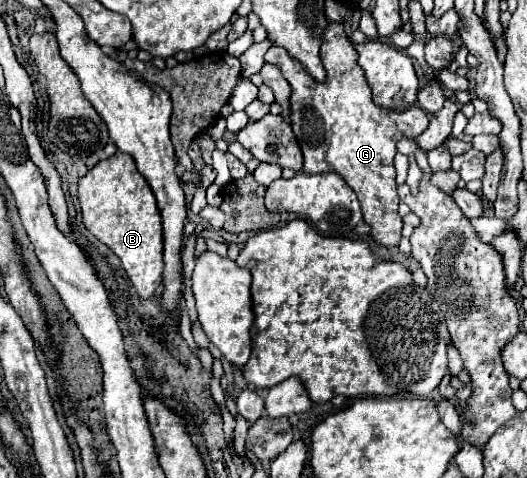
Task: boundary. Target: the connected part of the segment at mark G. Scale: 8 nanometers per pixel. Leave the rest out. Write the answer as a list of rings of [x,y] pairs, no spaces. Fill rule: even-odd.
[[[331,23],[323,35],[321,61],[327,69],[325,83],[315,83],[281,47],[273,45],[265,53],[265,61],[277,65],[293,89],[291,127],[303,149],[303,171],[307,175],[323,171],[339,173],[357,193],[363,209],[363,221],[371,227],[373,241],[377,245],[399,245],[403,221],[397,213],[393,157],[401,137],[417,139],[429,127],[429,115],[419,107],[395,113],[373,103],[369,83],[357,63],[357,51],[339,23]]]

